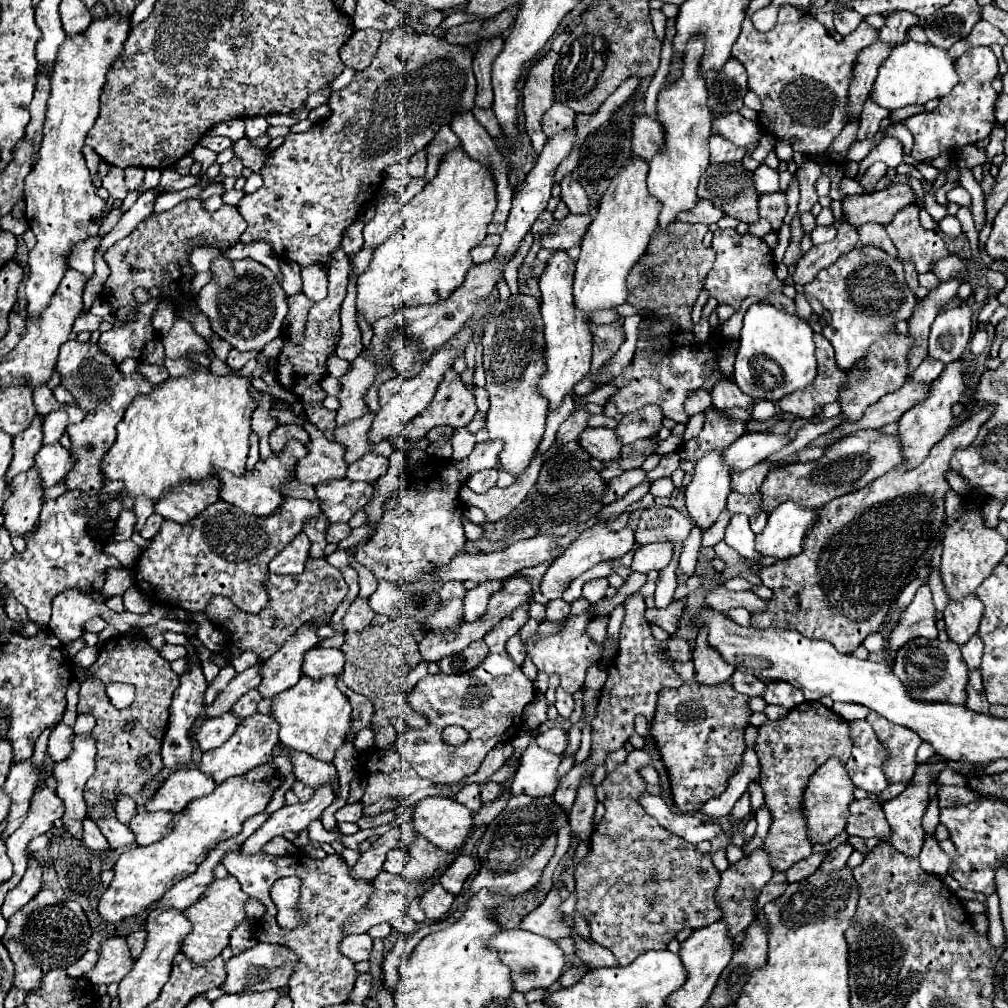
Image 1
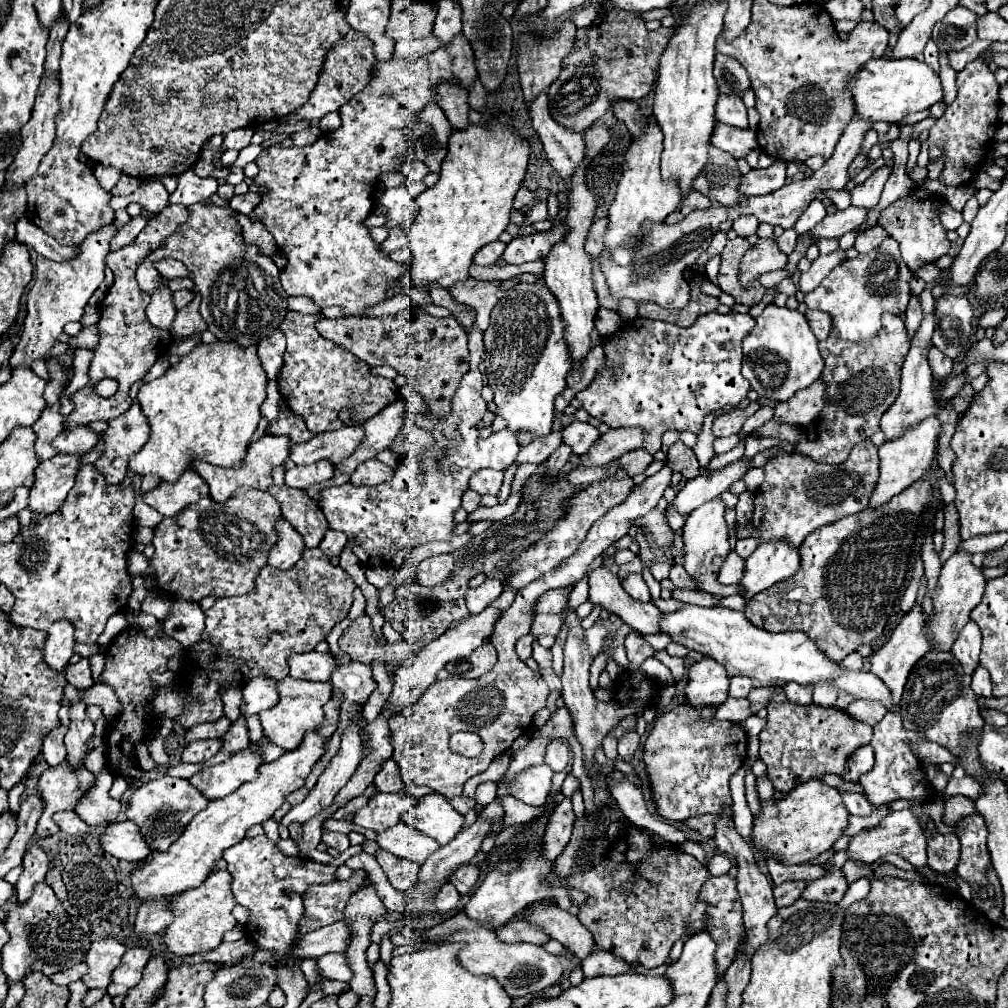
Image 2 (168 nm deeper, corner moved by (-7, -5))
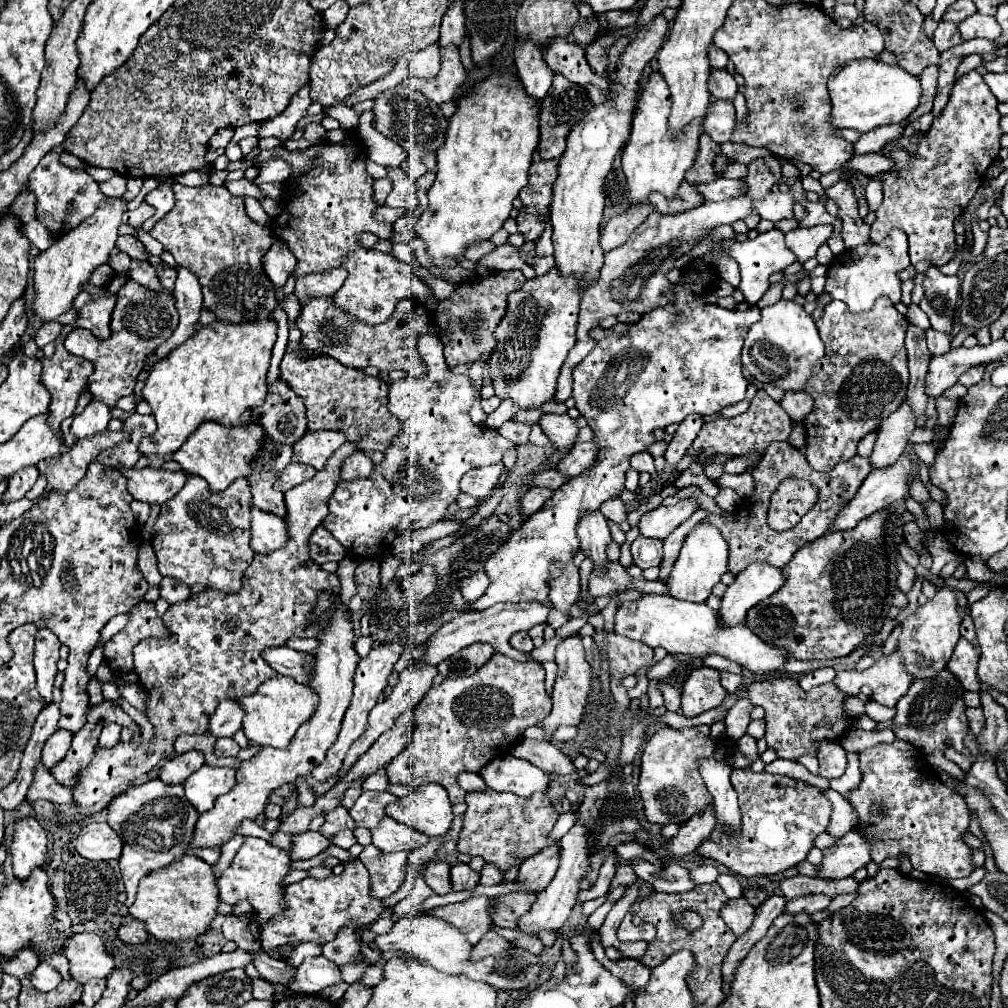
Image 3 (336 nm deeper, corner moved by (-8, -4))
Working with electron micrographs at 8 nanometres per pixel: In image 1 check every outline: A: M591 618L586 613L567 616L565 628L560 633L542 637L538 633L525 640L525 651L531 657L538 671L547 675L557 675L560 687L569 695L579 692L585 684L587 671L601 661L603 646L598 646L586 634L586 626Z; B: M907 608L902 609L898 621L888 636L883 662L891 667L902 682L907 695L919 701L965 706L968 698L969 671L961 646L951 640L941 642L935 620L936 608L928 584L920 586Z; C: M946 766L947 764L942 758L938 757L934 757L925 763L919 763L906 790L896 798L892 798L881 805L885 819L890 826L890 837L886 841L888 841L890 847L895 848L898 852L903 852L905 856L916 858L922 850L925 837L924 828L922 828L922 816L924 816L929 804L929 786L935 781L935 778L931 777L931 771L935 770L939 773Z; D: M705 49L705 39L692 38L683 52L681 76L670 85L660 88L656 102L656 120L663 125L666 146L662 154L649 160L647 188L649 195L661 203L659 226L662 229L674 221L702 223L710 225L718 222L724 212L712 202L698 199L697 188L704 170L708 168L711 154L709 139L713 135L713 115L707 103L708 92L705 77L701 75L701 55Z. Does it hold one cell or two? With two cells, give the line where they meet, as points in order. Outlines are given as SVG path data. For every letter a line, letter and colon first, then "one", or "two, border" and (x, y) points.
A: one
B: two, border (936, 639), (916, 637), (907, 641), (895, 653), (892, 667)
C: one
D: two, border (699, 199), (689, 209), (681, 211), (676, 216), (676, 220)

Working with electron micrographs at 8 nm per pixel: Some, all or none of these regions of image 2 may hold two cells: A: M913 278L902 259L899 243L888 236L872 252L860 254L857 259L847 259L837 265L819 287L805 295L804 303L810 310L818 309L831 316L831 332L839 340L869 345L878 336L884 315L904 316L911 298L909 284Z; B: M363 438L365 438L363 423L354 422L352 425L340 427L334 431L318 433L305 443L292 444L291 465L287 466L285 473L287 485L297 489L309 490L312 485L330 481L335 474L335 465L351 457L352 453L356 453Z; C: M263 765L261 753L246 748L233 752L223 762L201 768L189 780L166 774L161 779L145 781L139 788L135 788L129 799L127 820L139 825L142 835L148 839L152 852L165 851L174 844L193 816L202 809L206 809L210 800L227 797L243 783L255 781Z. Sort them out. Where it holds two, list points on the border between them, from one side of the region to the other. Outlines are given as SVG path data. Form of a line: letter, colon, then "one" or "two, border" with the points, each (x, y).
A: one
B: two, border (291, 465), (308, 464), (320, 458), (327, 459), (334, 465)
C: two, border (188, 780), (199, 790), (209, 800)

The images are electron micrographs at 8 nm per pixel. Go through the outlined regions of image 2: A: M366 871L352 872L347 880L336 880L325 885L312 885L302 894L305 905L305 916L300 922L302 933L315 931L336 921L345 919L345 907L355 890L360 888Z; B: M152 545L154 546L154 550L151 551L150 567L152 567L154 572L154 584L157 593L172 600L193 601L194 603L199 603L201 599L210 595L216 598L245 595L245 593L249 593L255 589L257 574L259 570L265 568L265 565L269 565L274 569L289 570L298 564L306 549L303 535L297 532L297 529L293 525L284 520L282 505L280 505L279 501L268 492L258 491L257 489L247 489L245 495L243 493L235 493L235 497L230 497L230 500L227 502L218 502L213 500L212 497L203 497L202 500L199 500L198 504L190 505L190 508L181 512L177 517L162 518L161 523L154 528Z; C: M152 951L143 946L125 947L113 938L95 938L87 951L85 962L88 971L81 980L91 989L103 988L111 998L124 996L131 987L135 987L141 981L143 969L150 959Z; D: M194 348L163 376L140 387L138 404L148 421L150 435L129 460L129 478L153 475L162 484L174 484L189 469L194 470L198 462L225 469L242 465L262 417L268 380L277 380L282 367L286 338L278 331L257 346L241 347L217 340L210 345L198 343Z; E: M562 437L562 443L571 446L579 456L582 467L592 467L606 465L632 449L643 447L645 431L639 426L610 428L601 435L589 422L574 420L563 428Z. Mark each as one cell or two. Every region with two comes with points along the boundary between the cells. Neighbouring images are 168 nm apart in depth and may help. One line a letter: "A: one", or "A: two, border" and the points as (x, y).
A: one
B: two, border (283, 520), (281, 519), (277, 523), (278, 538), (269, 552), (268, 564)
C: two, border (127, 947), (122, 954), (118, 966), (111, 973), (111, 980), (106, 988)
D: two, border (256, 346), (258, 359), (268, 379)
E: two, border (602, 435), (588, 451), (579, 456)

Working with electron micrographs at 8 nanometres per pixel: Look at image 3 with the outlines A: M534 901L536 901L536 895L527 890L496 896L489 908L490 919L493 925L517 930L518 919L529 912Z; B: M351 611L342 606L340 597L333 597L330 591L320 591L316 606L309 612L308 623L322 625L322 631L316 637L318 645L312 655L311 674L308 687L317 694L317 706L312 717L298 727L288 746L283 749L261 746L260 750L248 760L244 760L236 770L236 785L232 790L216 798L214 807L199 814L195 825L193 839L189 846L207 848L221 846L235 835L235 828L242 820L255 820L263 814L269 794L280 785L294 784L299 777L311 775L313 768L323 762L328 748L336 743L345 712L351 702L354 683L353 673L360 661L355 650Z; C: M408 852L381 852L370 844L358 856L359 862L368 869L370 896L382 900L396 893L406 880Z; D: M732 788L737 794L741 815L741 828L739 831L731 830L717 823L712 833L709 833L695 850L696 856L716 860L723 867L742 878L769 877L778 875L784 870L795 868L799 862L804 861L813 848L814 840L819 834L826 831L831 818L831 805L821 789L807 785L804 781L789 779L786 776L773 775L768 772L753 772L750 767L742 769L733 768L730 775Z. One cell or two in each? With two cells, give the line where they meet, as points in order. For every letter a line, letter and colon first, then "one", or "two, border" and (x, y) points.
A: one
B: one
C: one
D: one

